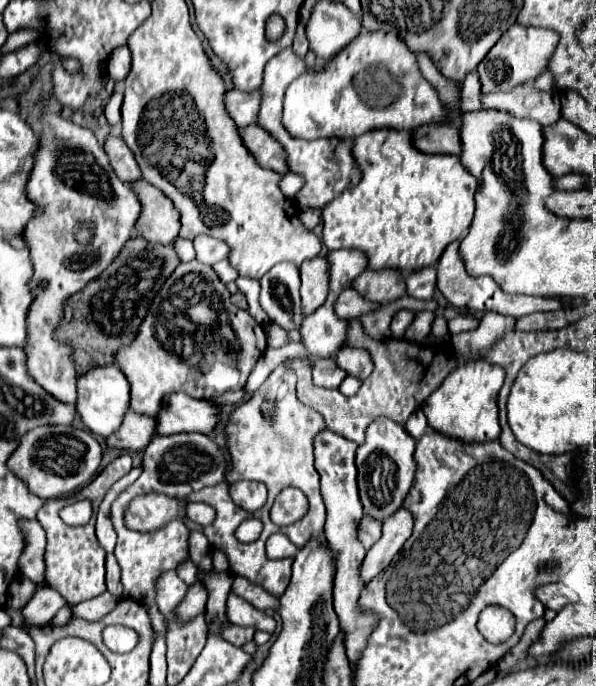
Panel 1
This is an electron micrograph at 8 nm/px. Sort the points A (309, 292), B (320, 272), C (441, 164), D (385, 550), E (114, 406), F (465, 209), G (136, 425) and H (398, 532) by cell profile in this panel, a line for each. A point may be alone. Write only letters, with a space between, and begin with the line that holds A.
A B
C F
D H
E
G

